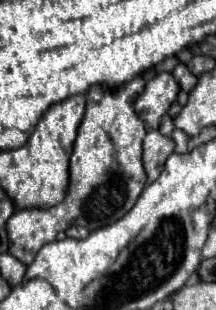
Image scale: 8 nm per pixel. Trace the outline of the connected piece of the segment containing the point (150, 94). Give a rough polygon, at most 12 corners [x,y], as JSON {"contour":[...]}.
{"contour":[[169,72],[151,78],[135,100],[137,116],[159,128],[177,100],[179,84]]}

